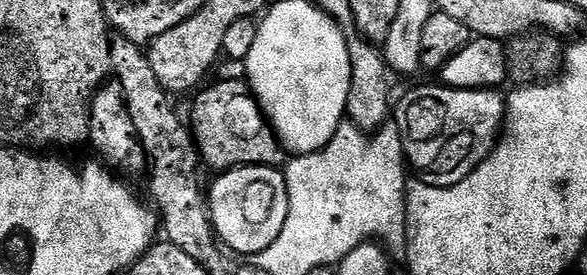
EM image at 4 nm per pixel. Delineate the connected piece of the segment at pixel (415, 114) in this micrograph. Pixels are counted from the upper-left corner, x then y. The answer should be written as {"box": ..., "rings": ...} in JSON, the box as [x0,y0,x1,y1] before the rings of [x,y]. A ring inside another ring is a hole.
{"box":[392,88,504,188],"rings":[[[414,88],[402,101],[397,101],[392,116],[402,133],[402,151],[405,159],[418,171],[417,179],[437,188],[447,188],[460,182],[490,155],[504,128],[504,100],[494,90],[472,88]]]}

